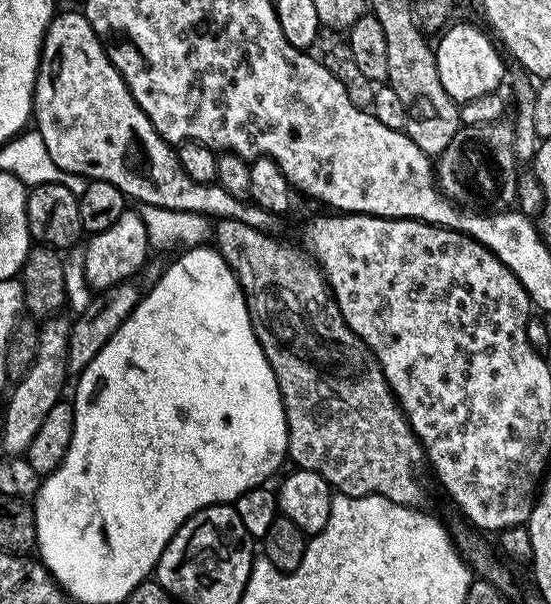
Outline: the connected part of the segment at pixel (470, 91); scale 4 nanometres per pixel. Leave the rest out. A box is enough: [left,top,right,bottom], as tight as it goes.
[434,22,506,104]

